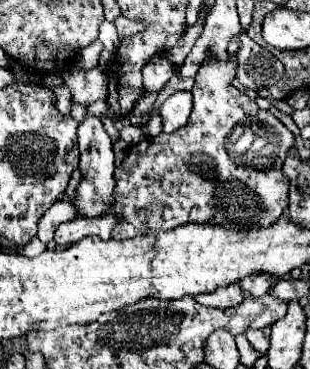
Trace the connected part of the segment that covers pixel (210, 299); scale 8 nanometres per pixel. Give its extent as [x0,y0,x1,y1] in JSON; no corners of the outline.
[195,286,243,308]

